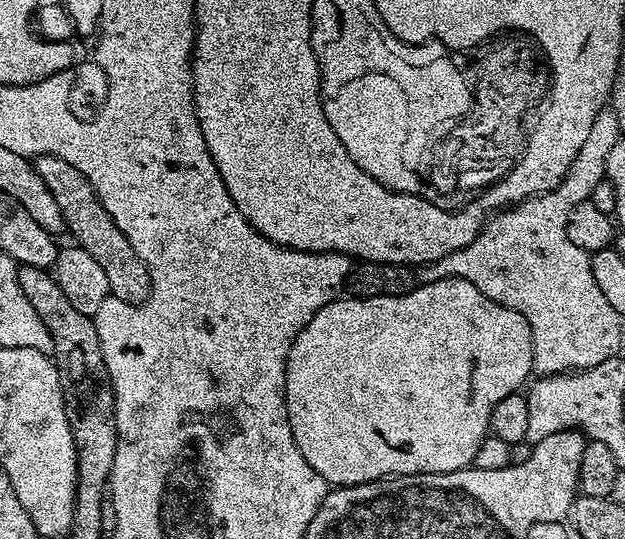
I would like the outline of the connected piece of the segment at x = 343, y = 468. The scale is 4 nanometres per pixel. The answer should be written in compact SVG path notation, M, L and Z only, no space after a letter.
M446 277L428 285L420 284L412 293L400 297L356 297L343 295L330 301L293 339L293 347L287 356L287 418L293 431L293 439L305 455L309 467L320 473L331 487L364 485L381 481L384 477L404 477L414 473L448 473L468 468L479 453L483 440L488 440L493 407L505 399L505 395L520 392L528 384L527 376L533 373L533 335L525 315L517 315L501 303L493 303L473 283L460 277Z

